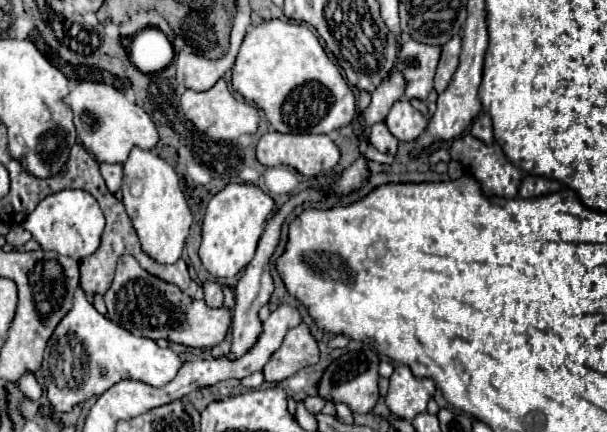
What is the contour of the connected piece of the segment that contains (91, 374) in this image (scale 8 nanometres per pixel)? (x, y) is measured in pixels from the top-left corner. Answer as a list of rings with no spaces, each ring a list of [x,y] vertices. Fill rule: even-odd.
[[[78,286],[74,292],[72,310],[62,318],[46,344],[42,362],[48,400],[58,412],[70,412],[76,404],[104,394],[112,384],[124,378],[164,386],[176,376],[178,368],[180,356],[176,356],[170,348],[160,348],[150,338],[130,334],[122,326],[102,316],[86,298],[82,286]]]

